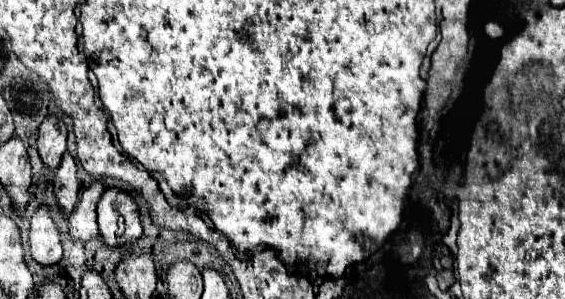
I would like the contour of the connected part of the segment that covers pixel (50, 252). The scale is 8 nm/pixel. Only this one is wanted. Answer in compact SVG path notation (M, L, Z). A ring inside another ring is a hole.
M40 204L30 220L30 252L34 262L42 264L42 266L54 266L60 258L62 258L62 244L60 244L60 230L56 226L56 222L52 220L52 212L48 208L48 204Z

